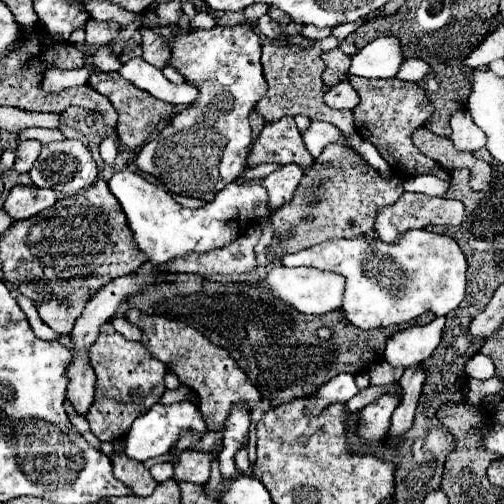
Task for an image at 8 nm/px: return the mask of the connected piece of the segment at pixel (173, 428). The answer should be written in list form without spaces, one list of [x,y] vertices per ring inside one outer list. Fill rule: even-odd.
[[[177,402],[171,406],[155,404],[133,422],[133,426],[125,438],[125,456],[140,462],[161,456],[161,454],[169,452],[169,448],[175,444],[177,436],[183,430],[193,430],[193,432],[201,432],[201,434],[205,432],[205,422],[201,420],[201,414],[195,404],[191,404],[191,402]]]

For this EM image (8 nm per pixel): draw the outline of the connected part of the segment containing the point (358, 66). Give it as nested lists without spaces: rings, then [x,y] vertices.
[[[377,38],[369,42],[351,58],[351,68],[347,72],[363,78],[395,78],[403,64],[403,52],[397,38]]]

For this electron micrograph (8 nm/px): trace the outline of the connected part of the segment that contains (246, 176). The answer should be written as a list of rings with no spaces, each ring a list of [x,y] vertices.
[[[273,163],[262,164],[254,168],[247,168],[243,175],[235,181],[237,184],[251,181],[253,179],[264,178],[275,171],[279,165]]]

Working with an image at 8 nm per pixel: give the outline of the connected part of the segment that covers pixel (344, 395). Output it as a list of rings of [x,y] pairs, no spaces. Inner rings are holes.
[[[339,374],[337,378],[325,382],[323,388],[313,394],[317,400],[307,406],[307,412],[317,414],[317,412],[321,412],[327,404],[333,404],[333,402],[347,402],[349,398],[355,396],[355,392],[357,392],[355,376],[353,376],[353,374]]]

